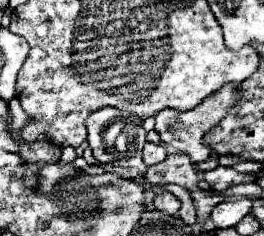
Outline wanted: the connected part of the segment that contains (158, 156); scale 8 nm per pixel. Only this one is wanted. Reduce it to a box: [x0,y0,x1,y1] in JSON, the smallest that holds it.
[143,143,167,165]

